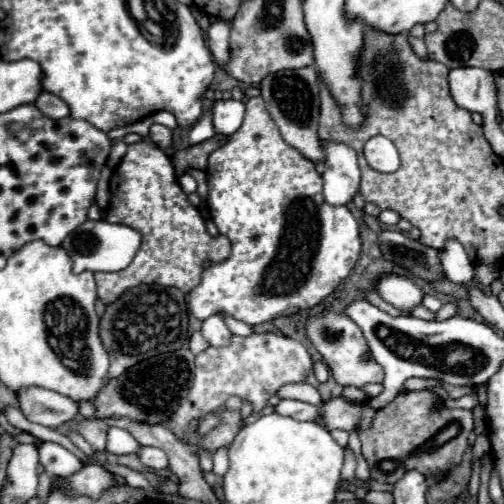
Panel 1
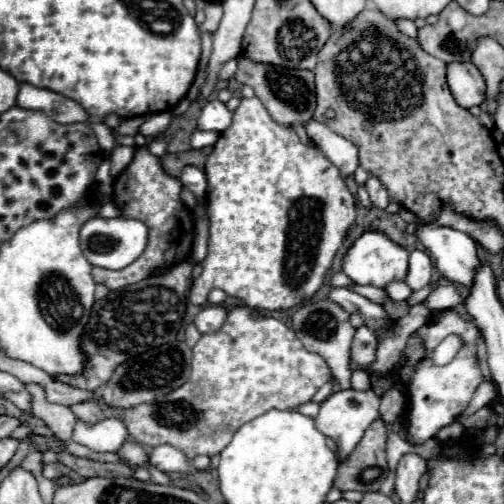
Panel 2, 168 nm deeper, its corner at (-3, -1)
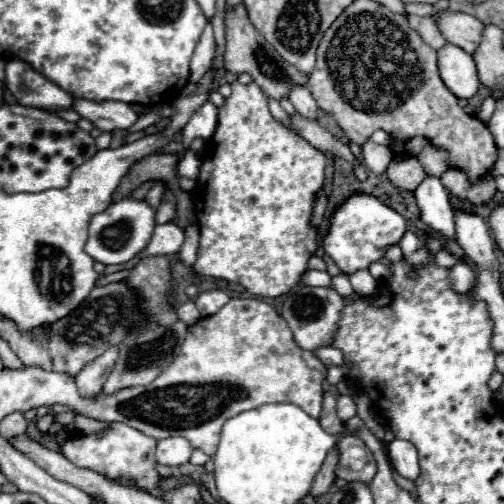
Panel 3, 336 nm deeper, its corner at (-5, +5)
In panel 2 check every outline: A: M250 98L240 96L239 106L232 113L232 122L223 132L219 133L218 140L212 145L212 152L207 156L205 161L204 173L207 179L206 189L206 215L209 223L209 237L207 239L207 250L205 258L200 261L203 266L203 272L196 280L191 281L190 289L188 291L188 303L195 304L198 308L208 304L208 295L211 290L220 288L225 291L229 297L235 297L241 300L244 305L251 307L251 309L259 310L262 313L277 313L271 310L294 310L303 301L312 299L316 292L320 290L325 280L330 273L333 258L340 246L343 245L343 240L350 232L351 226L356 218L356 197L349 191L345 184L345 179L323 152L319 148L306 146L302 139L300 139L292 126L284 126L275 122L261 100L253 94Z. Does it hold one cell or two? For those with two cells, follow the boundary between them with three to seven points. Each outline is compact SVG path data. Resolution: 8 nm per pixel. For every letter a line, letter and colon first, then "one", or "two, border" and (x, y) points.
A: one

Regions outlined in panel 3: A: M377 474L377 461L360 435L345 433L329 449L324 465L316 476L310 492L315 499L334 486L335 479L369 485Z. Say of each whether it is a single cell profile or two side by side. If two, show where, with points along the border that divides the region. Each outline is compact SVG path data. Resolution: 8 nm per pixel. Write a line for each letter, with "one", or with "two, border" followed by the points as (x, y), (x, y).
A: two, border (338, 442), (339, 463), (335, 470), (336, 478)

